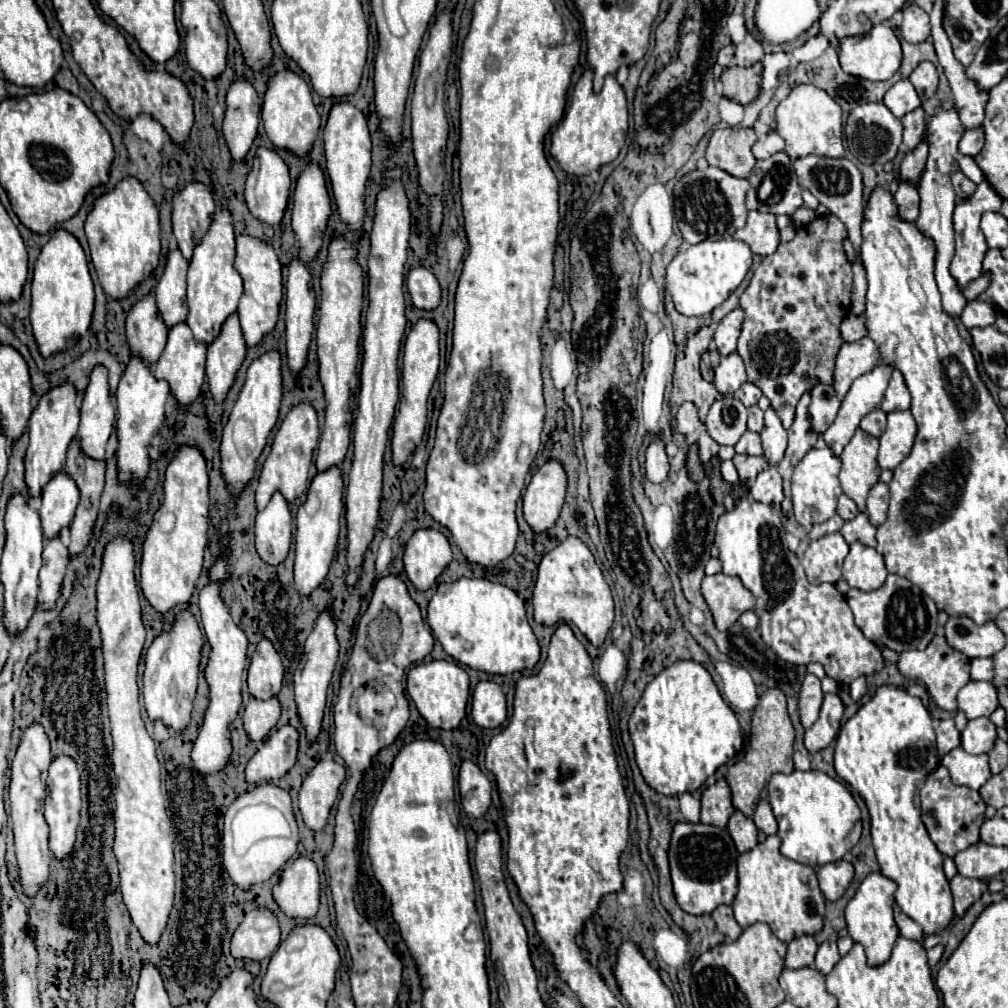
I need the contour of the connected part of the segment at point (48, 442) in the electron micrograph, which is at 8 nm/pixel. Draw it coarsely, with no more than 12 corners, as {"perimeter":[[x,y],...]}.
{"perimeter":[[71,384],[39,398],[29,420],[29,498],[63,470],[77,434]]}

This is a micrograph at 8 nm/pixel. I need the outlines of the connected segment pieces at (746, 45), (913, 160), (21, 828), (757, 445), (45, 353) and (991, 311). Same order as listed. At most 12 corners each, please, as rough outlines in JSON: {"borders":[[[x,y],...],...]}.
{"borders":[[[757,38],[735,44],[735,64],[753,66],[763,60],[763,46]],[[927,144],[909,152],[899,170],[901,180],[919,182],[925,168]],[[33,724],[11,766],[17,878],[35,898],[49,878],[43,818],[49,738]],[[747,430],[735,444],[737,454],[761,456],[759,434]],[[57,230],[37,258],[31,326],[41,356],[93,318],[77,238]],[[973,300],[961,314],[971,328],[987,328],[997,318],[995,306]]]}

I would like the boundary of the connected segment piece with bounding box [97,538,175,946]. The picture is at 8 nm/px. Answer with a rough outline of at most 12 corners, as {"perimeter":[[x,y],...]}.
{"perimeter":[[133,546],[97,582],[123,902],[155,946],[175,892],[173,824],[139,714]]}

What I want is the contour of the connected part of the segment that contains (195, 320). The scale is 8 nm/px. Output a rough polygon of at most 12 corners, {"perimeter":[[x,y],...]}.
{"perimeter":[[229,212],[195,246],[187,306],[195,338],[211,344],[237,310]]}

